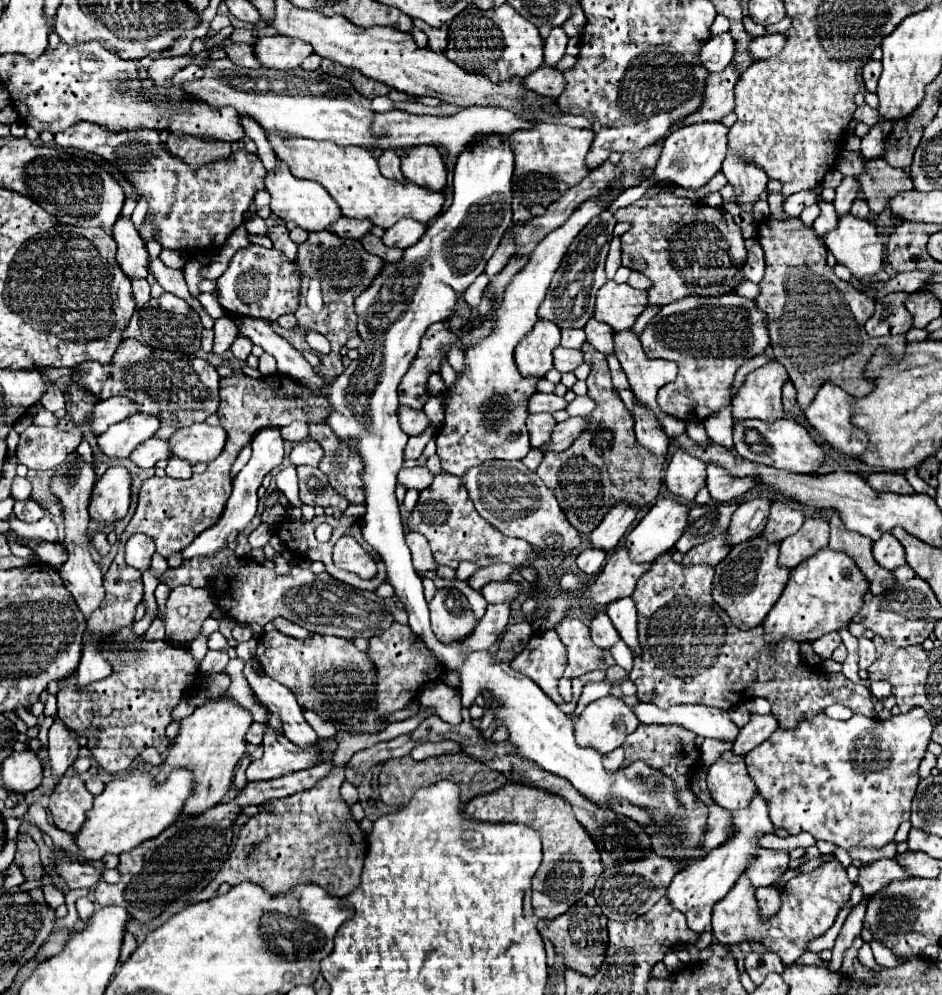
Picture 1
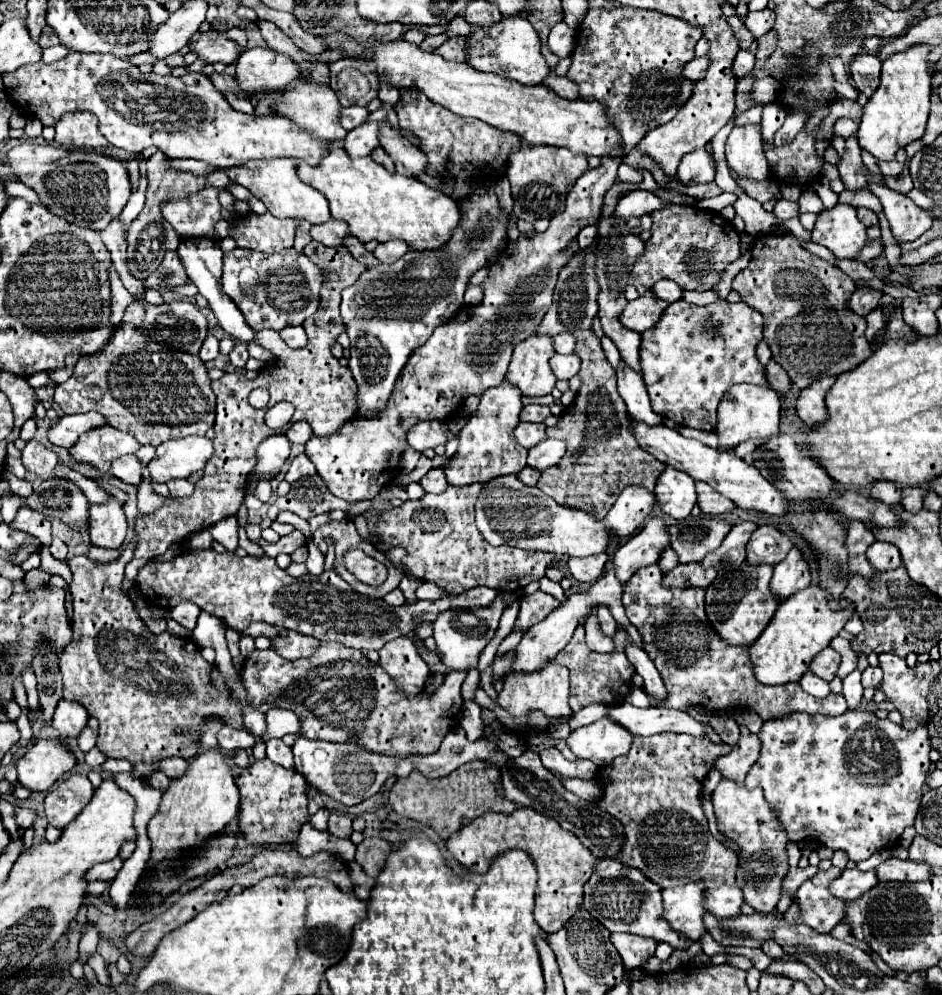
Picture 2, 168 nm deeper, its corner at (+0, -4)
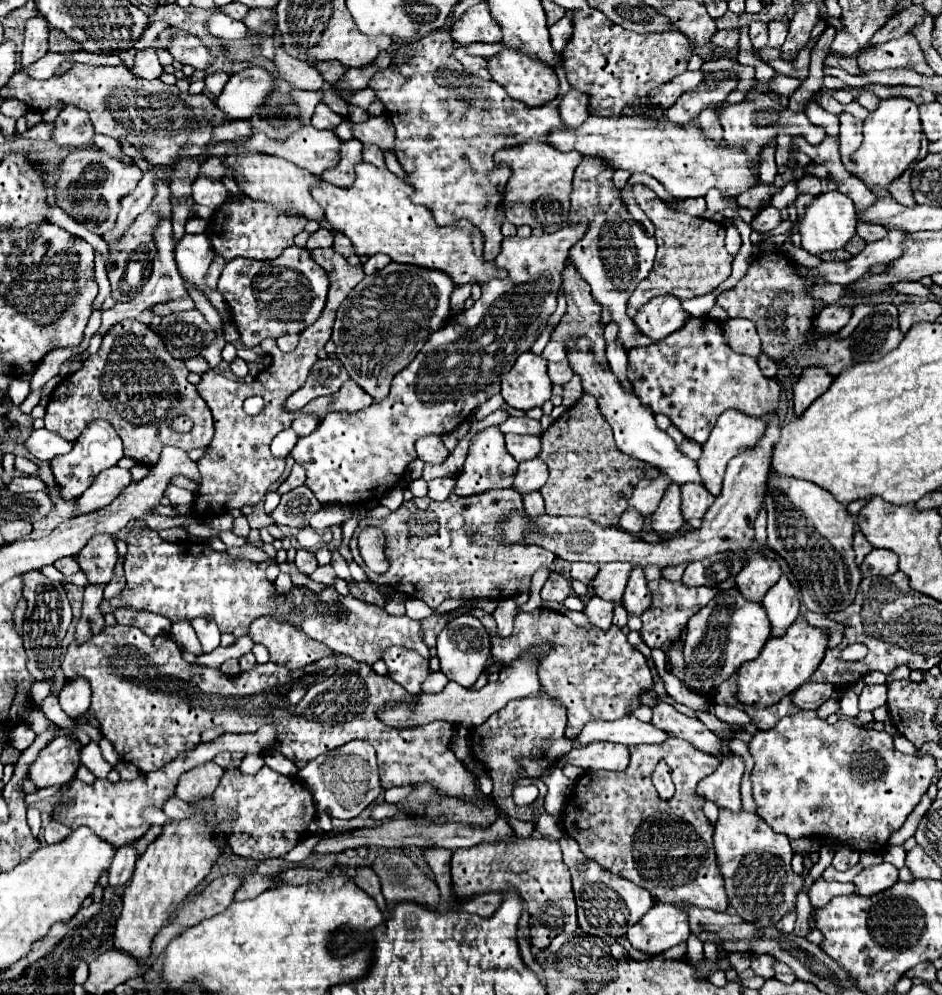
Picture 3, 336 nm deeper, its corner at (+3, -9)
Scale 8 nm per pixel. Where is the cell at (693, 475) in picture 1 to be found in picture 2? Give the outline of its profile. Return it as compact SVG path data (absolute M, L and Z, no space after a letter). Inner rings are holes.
M666 467L656 483L656 501L662 513L666 513L668 517L678 521L686 519L696 505L694 479L682 471Z

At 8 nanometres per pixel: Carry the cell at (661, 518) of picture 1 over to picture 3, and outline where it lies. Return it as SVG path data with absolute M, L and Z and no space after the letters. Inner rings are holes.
M609 562L599 566L599 574L593 578L595 594L611 602L621 602L631 568L635 568L635 564Z

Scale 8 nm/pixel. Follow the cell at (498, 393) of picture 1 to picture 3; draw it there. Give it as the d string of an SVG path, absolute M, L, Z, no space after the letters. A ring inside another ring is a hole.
M489 426L471 438L467 460L463 464L461 474L457 476L457 486L455 486L457 496L471 496L471 494L481 494L491 488L511 488L513 486L513 476L517 474L519 462L505 450L503 436L505 434L499 430L499 426Z

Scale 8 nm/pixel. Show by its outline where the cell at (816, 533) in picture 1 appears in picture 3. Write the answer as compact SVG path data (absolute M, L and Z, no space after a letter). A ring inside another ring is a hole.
M781 576L773 588L763 598L765 612L771 620L771 636L781 636L785 630L793 624L793 620L799 614L799 594L787 580L787 576Z

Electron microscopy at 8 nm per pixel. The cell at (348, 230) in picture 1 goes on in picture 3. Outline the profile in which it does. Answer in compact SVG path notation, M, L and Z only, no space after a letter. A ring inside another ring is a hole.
M319 228L307 240L307 250L313 250L313 248L331 248L331 246L333 246L333 232L327 230L327 228Z

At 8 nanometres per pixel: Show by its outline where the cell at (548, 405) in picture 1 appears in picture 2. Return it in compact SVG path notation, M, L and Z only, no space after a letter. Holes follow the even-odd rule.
M528 405L520 413L520 419L530 423L542 423L546 417L550 417L550 409L546 405Z

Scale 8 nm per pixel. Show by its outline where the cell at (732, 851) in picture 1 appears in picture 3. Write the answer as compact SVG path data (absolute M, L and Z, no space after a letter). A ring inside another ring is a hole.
M655 904L633 928L629 928L627 938L633 948L647 954L661 954L679 942L689 938L689 918L687 906L677 904Z

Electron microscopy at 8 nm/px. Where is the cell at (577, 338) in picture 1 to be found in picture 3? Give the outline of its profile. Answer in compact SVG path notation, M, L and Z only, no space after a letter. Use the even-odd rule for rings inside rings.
M551 340L551 342L545 346L543 356L545 356L547 360L551 360L551 362L561 362L561 360L565 360L565 358L567 358L567 350L565 350L565 346L563 346L563 344L559 344L559 342Z

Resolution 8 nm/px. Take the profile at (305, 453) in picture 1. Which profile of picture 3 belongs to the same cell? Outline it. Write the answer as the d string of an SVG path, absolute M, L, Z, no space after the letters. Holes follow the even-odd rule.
M295 464L293 470L291 470L291 474L287 476L287 480L277 488L277 492L285 494L285 492L289 492L289 490L301 486L301 484L305 484L305 470L299 464Z

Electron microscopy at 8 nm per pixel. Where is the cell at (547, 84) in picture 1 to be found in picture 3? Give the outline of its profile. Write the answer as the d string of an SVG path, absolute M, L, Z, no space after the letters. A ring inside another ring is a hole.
M569 90L559 102L559 114L561 114L561 120L565 126L577 128L589 116L587 96L577 92L577 90Z

